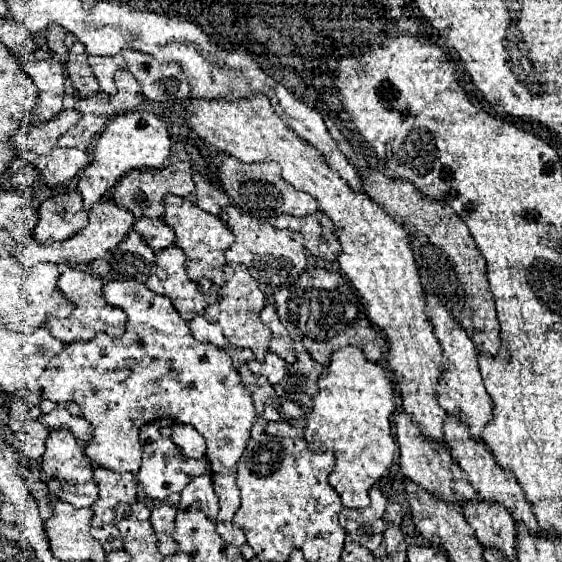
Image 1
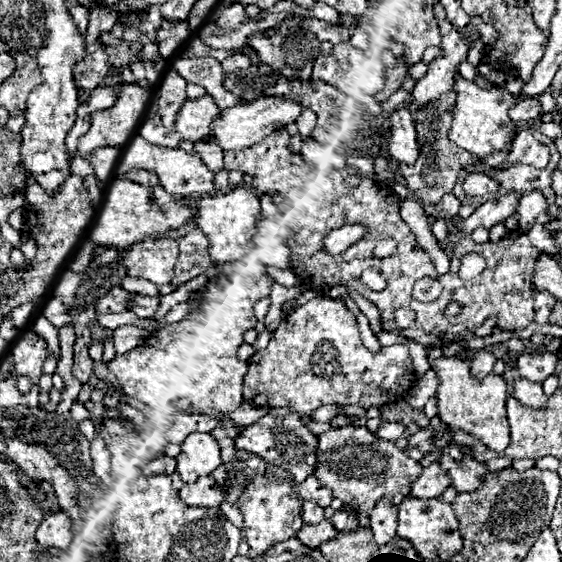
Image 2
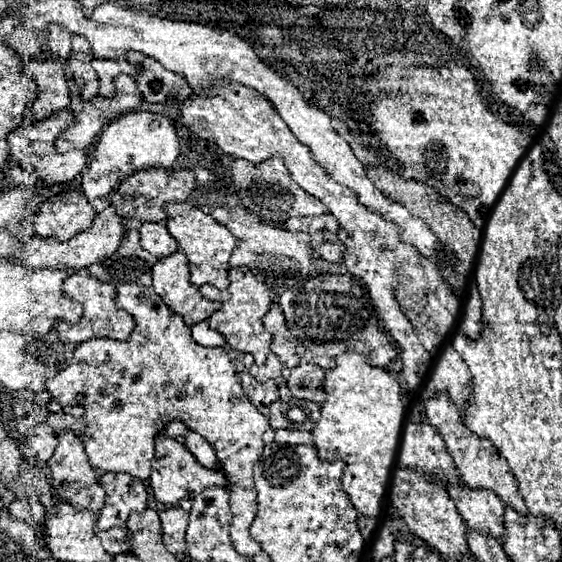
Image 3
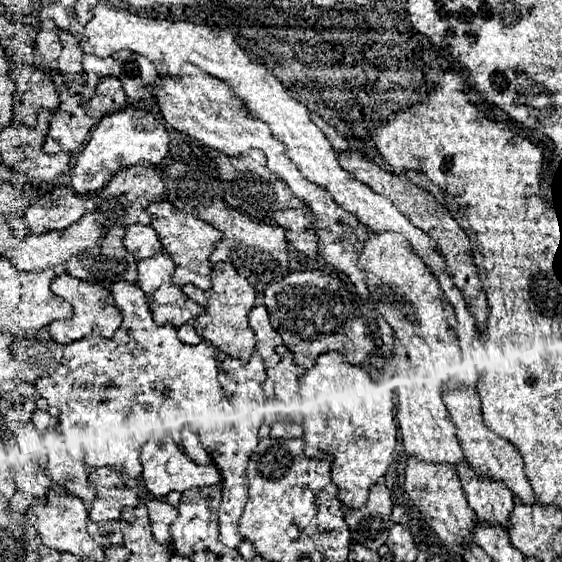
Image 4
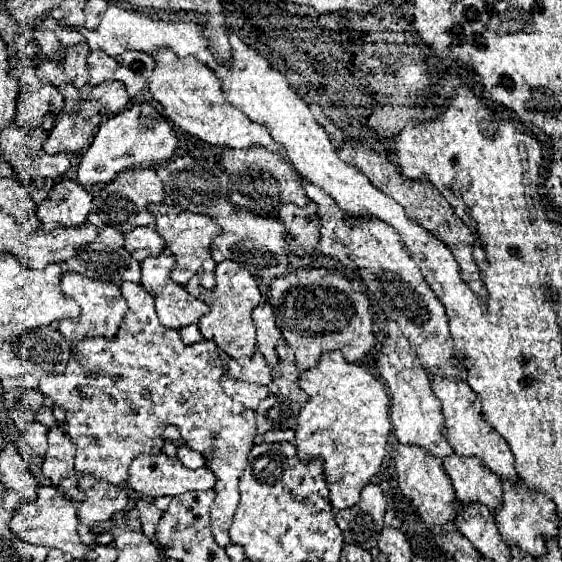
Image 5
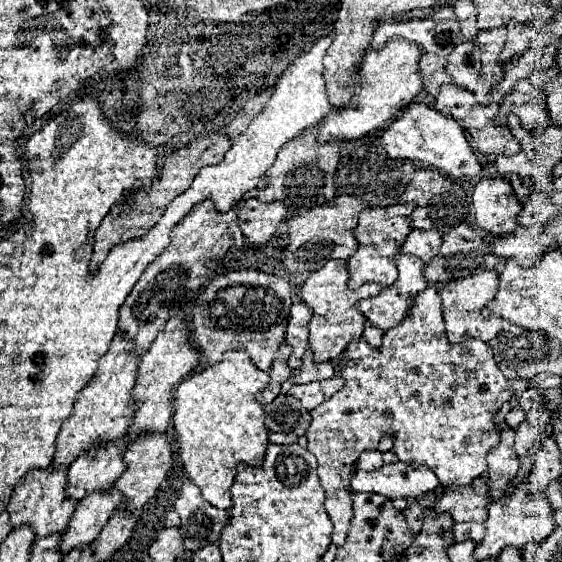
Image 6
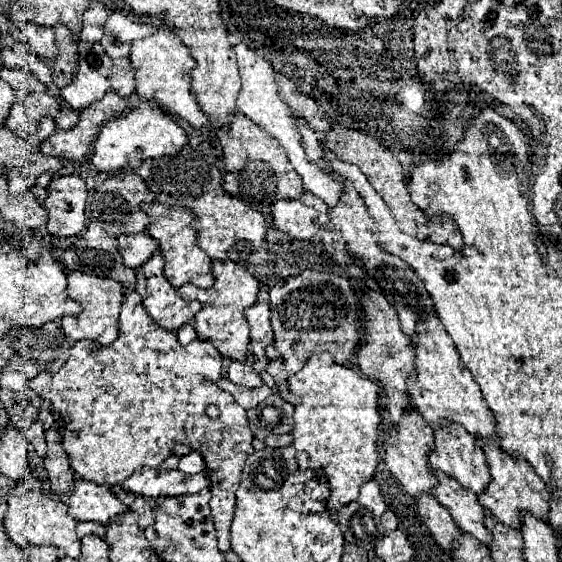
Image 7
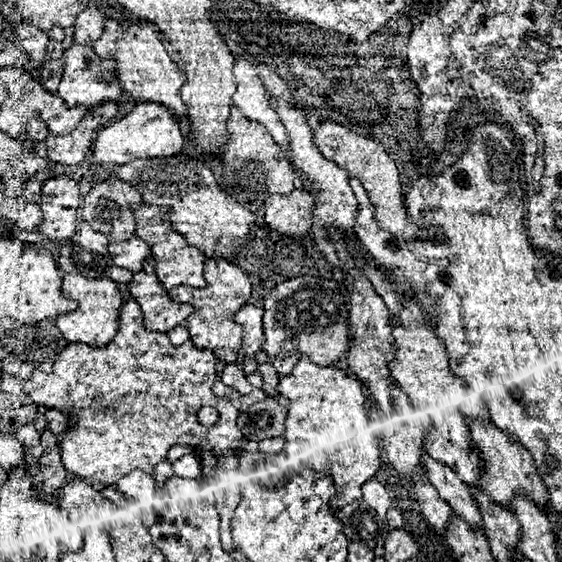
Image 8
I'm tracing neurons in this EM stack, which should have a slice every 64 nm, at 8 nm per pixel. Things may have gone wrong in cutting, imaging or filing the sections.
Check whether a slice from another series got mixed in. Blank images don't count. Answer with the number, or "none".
2

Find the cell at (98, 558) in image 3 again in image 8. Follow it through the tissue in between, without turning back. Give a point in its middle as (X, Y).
(21, 517)

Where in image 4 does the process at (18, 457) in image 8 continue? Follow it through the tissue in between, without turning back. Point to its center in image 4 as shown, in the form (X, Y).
(28, 476)

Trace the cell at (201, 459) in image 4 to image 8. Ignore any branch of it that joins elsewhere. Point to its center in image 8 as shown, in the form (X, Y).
(190, 466)

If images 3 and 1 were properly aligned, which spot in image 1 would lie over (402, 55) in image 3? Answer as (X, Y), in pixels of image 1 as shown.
(389, 49)

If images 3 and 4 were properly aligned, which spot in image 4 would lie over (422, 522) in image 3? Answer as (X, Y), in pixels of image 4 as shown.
(440, 527)

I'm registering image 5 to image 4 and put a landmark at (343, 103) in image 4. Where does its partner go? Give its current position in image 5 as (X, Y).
(349, 102)

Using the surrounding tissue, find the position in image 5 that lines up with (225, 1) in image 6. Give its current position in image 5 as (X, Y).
(336, 1)

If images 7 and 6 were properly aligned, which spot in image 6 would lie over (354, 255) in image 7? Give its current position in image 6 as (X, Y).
(207, 255)

